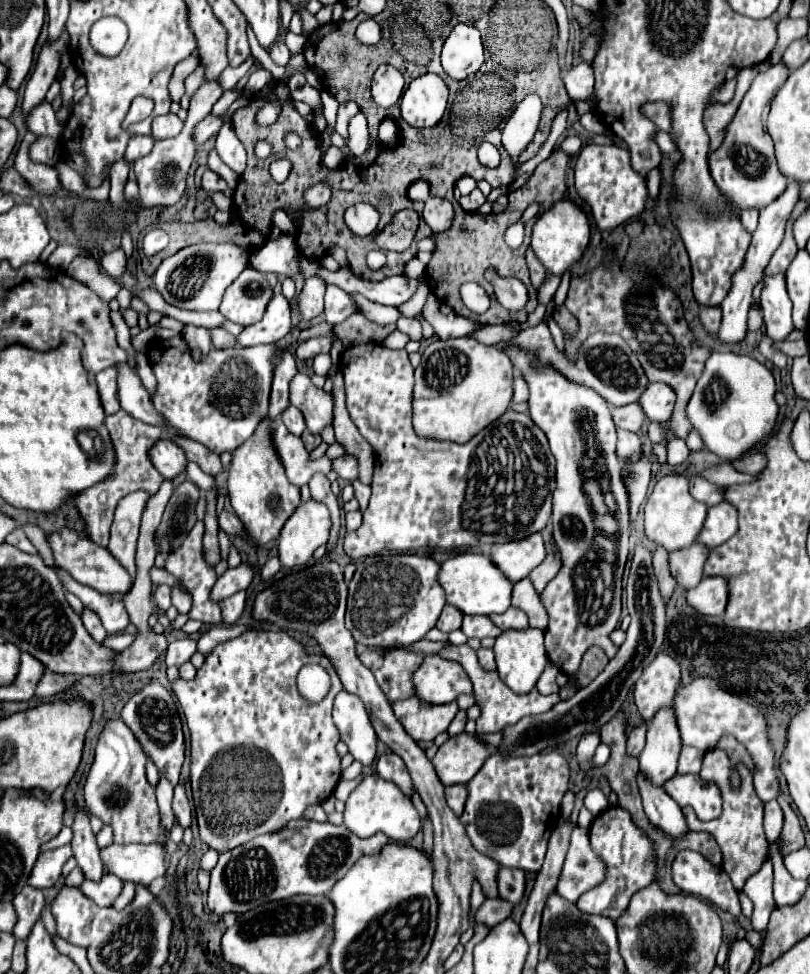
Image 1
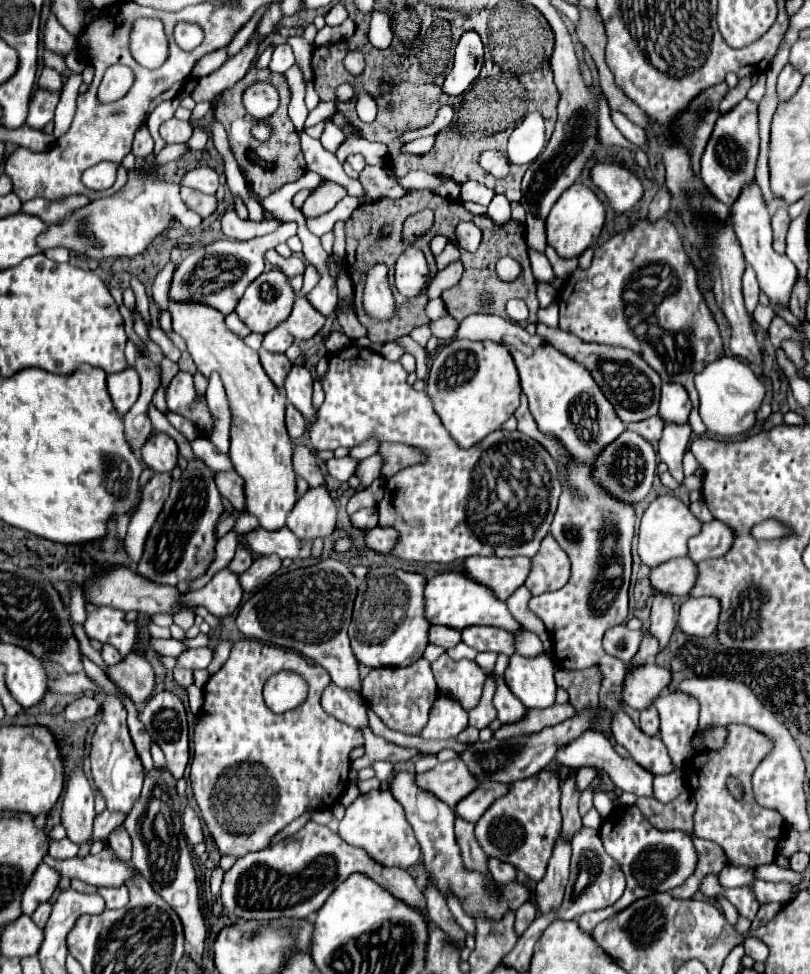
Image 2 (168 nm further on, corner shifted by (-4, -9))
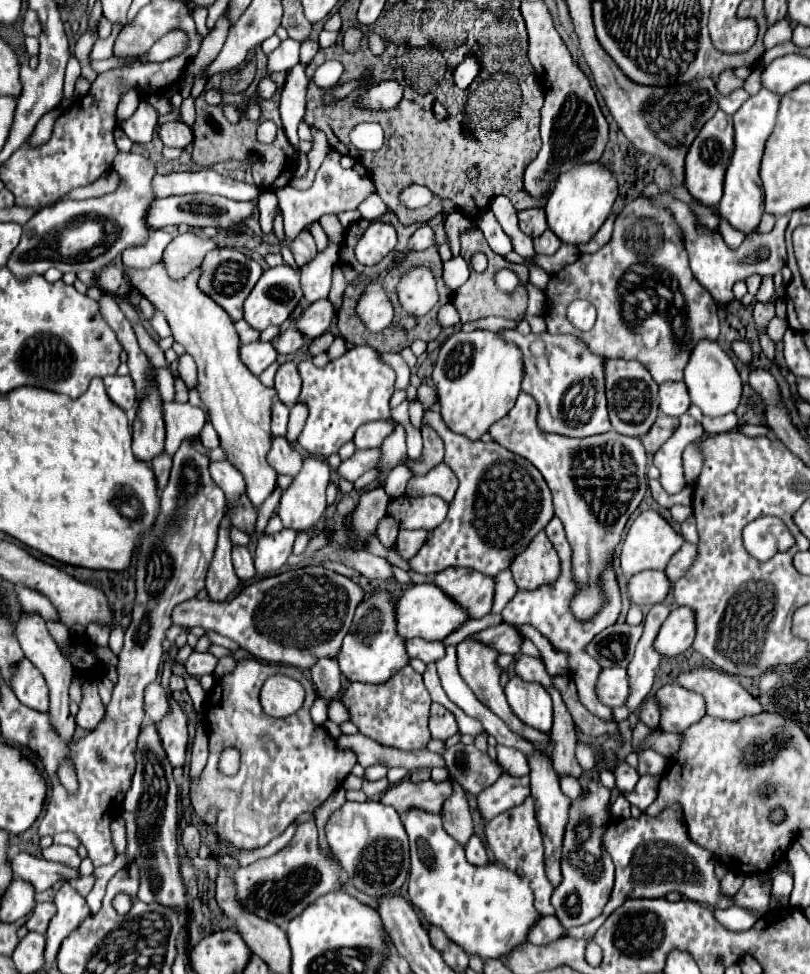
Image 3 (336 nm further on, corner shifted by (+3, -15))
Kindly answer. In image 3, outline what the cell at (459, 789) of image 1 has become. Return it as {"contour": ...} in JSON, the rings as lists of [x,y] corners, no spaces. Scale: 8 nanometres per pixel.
{"contour":[[[502,774],[496,784],[482,790],[476,798],[480,816],[484,820],[492,820],[494,816],[518,806],[530,794],[530,778],[528,776],[508,776]]]}

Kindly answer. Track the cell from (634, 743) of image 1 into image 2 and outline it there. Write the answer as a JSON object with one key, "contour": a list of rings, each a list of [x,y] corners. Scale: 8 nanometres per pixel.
{"contour":[[[649,706],[645,710],[641,710],[641,724],[639,728],[647,734],[647,736],[655,736],[659,734],[659,714],[655,706]]]}

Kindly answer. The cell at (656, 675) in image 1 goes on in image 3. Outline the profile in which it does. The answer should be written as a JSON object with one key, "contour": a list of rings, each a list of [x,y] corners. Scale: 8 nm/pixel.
{"contour":[[[604,668],[600,672],[596,686],[598,686],[596,688],[598,698],[610,708],[618,708],[618,706],[626,704],[626,700],[628,700],[630,676],[622,668]]]}

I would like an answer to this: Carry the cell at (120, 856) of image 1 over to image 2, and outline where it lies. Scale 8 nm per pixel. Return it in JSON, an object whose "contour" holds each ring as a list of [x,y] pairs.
{"contour":[[[111,848],[101,850],[97,856],[87,854],[85,858],[73,856],[67,860],[57,860],[45,854],[43,862],[57,870],[61,878],[79,878],[93,886],[121,886],[127,880],[127,874],[131,874],[133,868],[129,868],[123,860],[119,860]]]}

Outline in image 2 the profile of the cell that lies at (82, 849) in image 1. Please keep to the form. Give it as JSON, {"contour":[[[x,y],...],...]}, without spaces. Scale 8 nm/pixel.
{"contour":[[[75,766],[69,774],[67,790],[63,796],[63,810],[61,810],[61,824],[67,830],[67,838],[71,842],[87,842],[93,830],[93,798],[95,788],[87,780],[81,766]]]}

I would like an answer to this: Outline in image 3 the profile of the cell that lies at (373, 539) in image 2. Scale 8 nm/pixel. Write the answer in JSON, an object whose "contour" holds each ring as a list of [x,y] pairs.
{"contour":[[[400,530],[398,538],[396,538],[396,552],[408,560],[410,556],[414,556],[414,552],[418,552],[418,548],[422,546],[422,542],[426,540],[426,530]]]}

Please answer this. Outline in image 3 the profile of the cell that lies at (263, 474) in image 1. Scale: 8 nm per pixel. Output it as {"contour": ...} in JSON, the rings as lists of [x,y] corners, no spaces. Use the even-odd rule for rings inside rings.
{"contour":[[[156,264],[148,270],[130,270],[130,282],[134,288],[138,288],[168,320],[172,328],[174,340],[184,346],[184,350],[194,358],[198,366],[198,394],[208,408],[208,418],[212,426],[216,428],[220,436],[220,446],[226,452],[226,460],[238,468],[238,472],[244,476],[246,482],[246,496],[254,504],[254,508],[260,508],[264,500],[276,490],[276,478],[278,474],[274,468],[270,468],[266,456],[270,452],[270,420],[272,420],[272,404],[276,398],[276,390],[268,388],[260,382],[258,376],[254,376],[246,364],[242,364],[238,352],[240,352],[240,340],[238,332],[234,328],[232,318],[225,310],[222,310],[214,300],[210,300],[198,286],[198,270],[194,270],[188,278],[180,282],[172,282],[166,276],[164,264]],[[194,314],[196,314],[196,342],[194,342]],[[178,322],[186,322],[186,326],[192,326],[192,336],[186,334],[180,336],[176,326]],[[218,332],[218,334],[216,334]]]}

